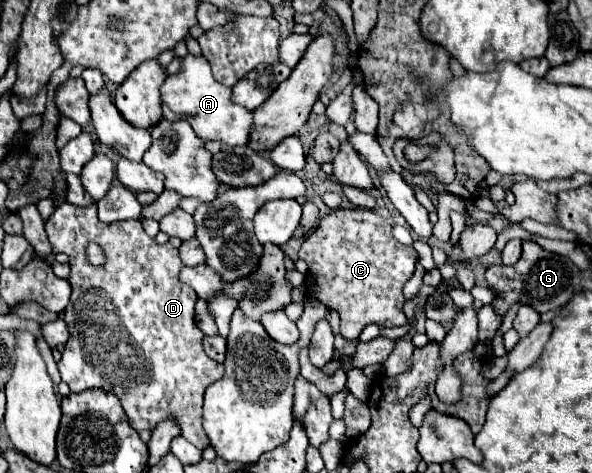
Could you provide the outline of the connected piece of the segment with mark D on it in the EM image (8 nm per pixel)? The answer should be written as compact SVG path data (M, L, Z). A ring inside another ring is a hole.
M64 201L46 221L46 233L52 243L52 253L66 253L70 257L72 269L68 279L72 285L72 297L64 311L70 339L62 359L58 361L62 381L68 383L72 393L80 393L92 387L108 389L114 393L136 431L152 429L156 423L174 417L182 429L182 437L198 449L204 449L208 445L208 437L202 427L204 393L224 375L224 365L212 361L202 349L204 333L194 321L194 305L198 297L192 287L180 283L180 271L184 265L180 263L178 249L174 249L170 243L158 245L156 239L146 235L140 221L128 219L112 225L102 223L98 219L96 203L88 207L72 207L72 203ZM88 243L102 247L106 255L104 265L96 267L88 263Z

